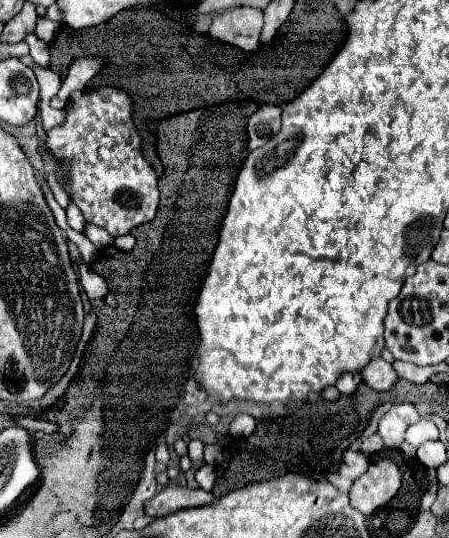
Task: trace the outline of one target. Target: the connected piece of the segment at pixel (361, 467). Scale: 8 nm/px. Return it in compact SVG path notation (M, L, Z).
M346 450L342 454L342 460L340 460L340 468L338 468L338 474L344 476L344 478L350 478L350 480L356 480L358 476L362 476L368 468L368 462L364 460L364 456L360 452L354 452L354 450Z

